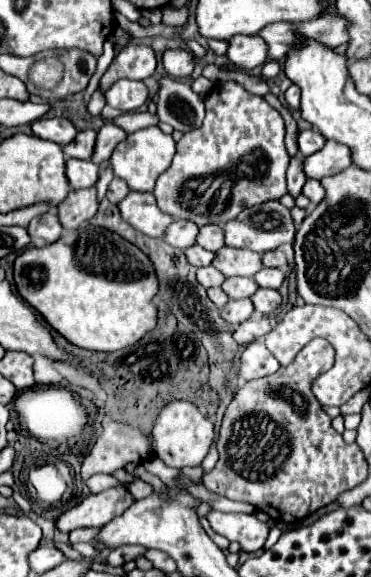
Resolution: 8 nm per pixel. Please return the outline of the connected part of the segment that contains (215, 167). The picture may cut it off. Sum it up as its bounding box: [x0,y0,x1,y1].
[154,81,290,225]

